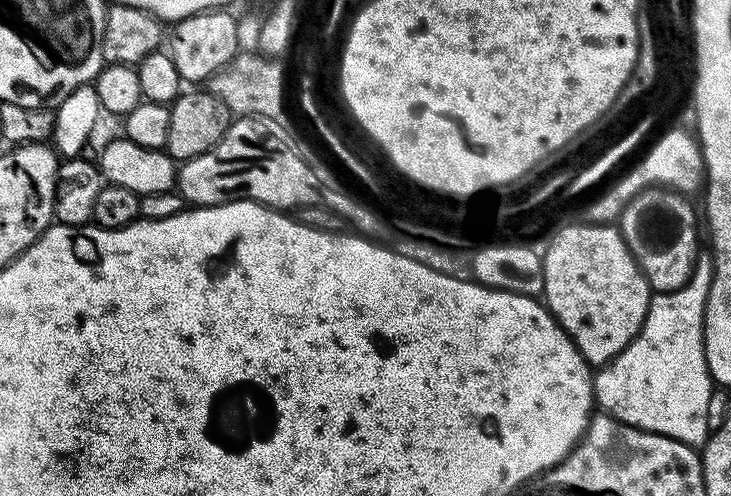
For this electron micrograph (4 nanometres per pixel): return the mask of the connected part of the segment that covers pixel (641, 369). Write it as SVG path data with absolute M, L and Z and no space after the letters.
M689 283L683 288L679 288L677 292L666 292L663 294L653 295L648 304L648 315L644 318L644 324L640 328L640 333L632 339L632 343L628 347L623 348L614 359L609 360L607 364L599 369L600 372L594 376L594 400L601 404L610 415L613 421L619 422L621 425L630 428L641 428L643 432L657 432L663 436L674 438L681 445L697 444L703 445L709 439L710 427L708 428L708 407L712 404L712 388L714 389L714 381L710 373L708 373L708 355L704 352L704 310L706 299L706 288L702 283Z

